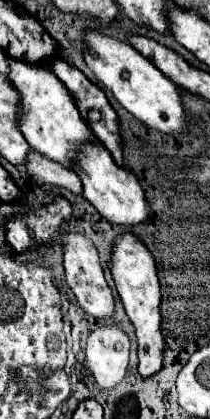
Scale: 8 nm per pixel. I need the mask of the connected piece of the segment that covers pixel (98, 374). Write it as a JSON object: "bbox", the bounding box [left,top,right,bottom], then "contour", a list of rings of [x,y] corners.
{"bbox":[87,325,129,389],"contour":[[[103,325],[87,337],[87,369],[101,389],[117,387],[129,365],[129,337],[117,325]]]}

